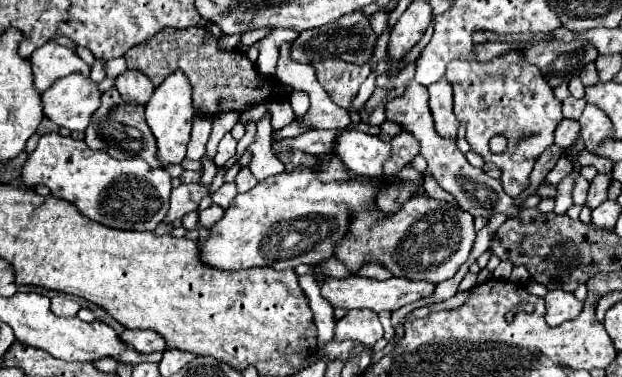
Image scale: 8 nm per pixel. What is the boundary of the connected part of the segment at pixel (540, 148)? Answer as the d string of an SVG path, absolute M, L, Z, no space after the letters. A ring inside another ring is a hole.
M509 53L509 57L501 61L477 65L451 61L445 79L453 87L453 109L467 131L471 151L479 153L487 163L495 163L501 171L503 191L513 199L519 197L529 187L529 175L537 157L553 145L555 129L563 119L561 101L553 95L553 89L545 85L545 77L541 77L533 65L521 65L521 53ZM495 135L507 139L503 153L489 149L489 139Z

